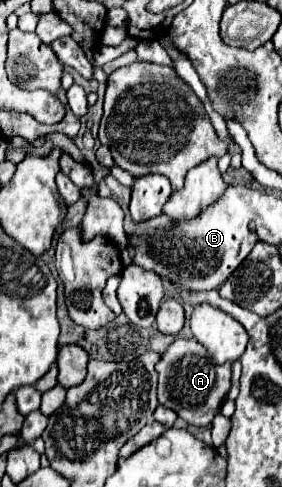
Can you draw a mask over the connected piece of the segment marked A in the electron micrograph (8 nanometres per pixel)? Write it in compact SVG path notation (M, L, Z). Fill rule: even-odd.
M176 339L168 351L162 355L162 361L156 365L160 375L158 381L158 401L160 407L154 411L154 419L164 427L172 427L176 417L182 417L190 425L210 425L214 415L220 411L220 405L230 389L230 363L218 365L206 353L206 349L196 339Z

